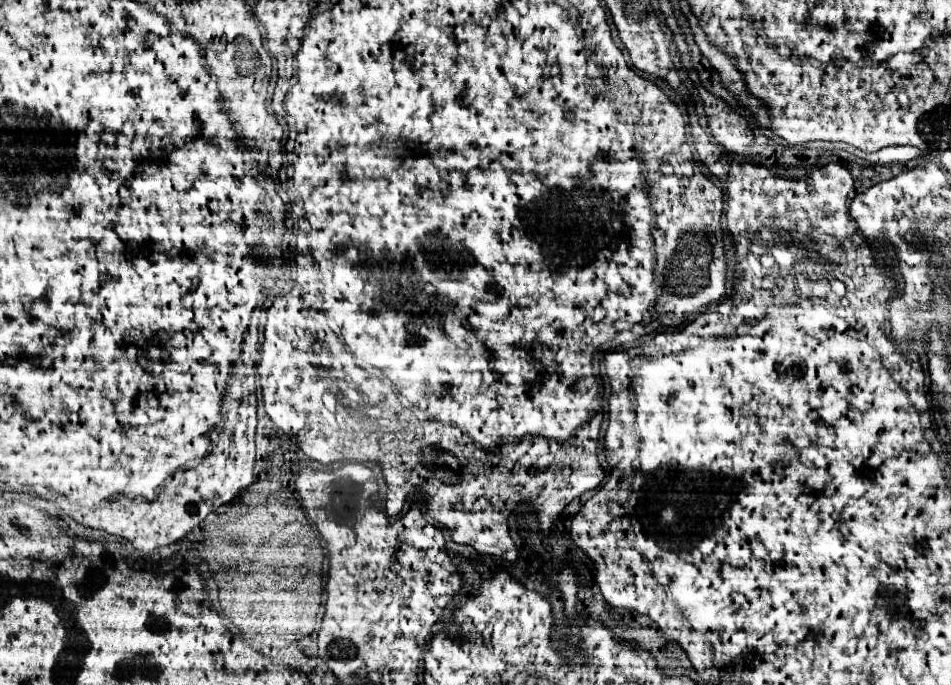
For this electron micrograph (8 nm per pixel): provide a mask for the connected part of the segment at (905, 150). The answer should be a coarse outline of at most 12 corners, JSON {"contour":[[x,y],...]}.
{"contour":[[891,145],[877,151],[879,163],[903,163],[917,157],[911,145]]}

